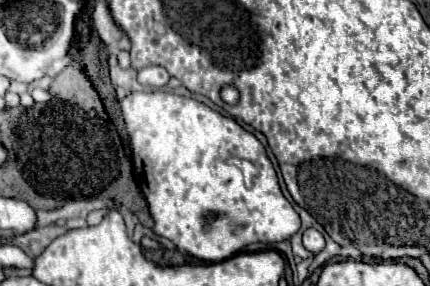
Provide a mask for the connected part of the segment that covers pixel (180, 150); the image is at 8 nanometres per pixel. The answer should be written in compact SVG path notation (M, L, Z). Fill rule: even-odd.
M164 90L130 92L120 102L120 106L126 122L126 132L130 136L134 176L146 196L150 214L154 218L154 232L158 236L170 238L180 252L202 262L220 262L238 254L246 244L282 242L300 230L300 216L284 198L276 170L268 160L266 150L254 134L246 132L230 116L222 116L220 112L194 98L178 96ZM228 156L242 156L260 166L260 176L256 178L252 188L246 188L244 184L228 184Z

